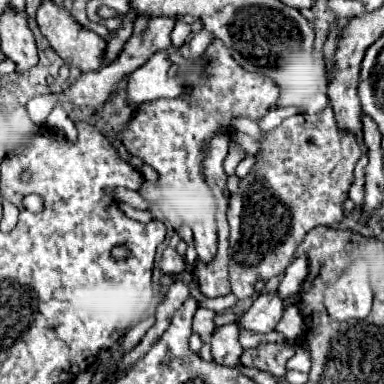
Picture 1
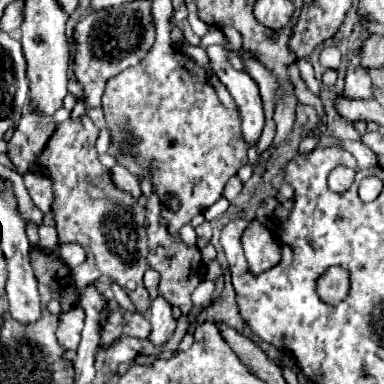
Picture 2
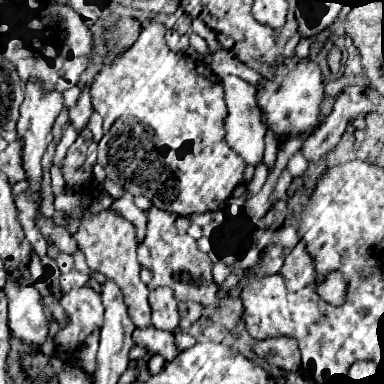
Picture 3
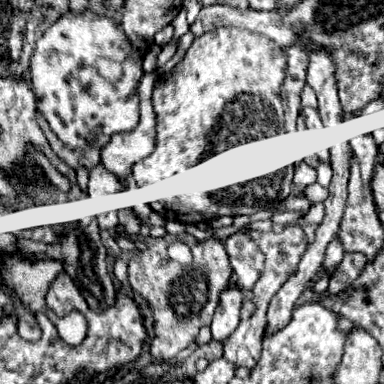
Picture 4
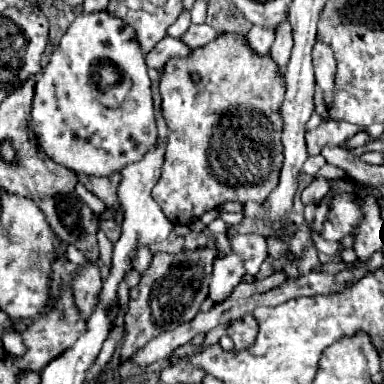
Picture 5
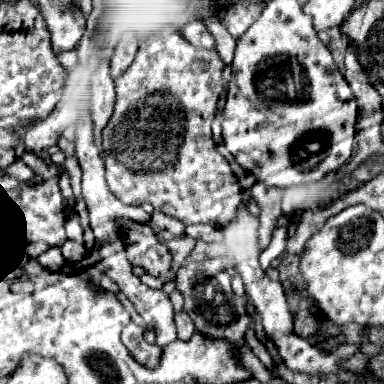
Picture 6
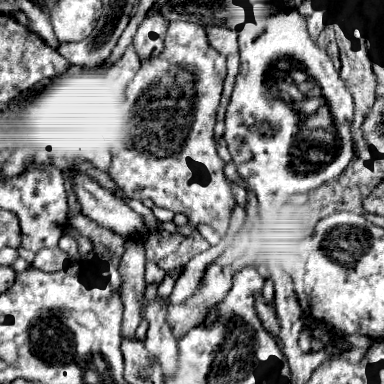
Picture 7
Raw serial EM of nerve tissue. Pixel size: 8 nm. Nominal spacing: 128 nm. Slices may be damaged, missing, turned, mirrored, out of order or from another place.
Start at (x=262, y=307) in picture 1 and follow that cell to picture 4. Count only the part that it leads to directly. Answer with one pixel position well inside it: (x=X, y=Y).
(x=215, y=376)

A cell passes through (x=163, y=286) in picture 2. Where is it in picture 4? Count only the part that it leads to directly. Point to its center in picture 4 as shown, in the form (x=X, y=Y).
(x=176, y=300)

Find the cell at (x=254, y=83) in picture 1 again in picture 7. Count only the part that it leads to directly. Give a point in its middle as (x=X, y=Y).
(x=163, y=139)

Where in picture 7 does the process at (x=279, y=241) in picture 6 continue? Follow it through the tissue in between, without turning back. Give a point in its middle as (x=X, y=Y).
(x=221, y=364)

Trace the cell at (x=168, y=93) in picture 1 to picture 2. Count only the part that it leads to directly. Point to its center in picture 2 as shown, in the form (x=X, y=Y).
(x=242, y=87)

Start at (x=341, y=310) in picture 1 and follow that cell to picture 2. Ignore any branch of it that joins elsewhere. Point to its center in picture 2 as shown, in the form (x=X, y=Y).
(x=25, y=300)

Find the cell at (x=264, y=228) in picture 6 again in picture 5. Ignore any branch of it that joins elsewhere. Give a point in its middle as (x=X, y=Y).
(x=104, y=189)

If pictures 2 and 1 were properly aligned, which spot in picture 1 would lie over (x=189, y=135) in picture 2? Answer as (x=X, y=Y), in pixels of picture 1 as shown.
(x=194, y=135)

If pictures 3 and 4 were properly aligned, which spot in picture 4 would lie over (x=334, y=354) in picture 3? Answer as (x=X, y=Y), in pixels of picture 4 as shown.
(x=61, y=370)

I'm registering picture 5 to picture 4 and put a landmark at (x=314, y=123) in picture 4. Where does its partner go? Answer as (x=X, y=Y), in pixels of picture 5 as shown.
(x=316, y=134)

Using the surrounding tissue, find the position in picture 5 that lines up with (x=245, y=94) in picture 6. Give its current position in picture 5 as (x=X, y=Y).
(x=138, y=94)

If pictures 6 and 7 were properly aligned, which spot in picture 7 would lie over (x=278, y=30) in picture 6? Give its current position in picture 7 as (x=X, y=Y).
(x=283, y=24)

